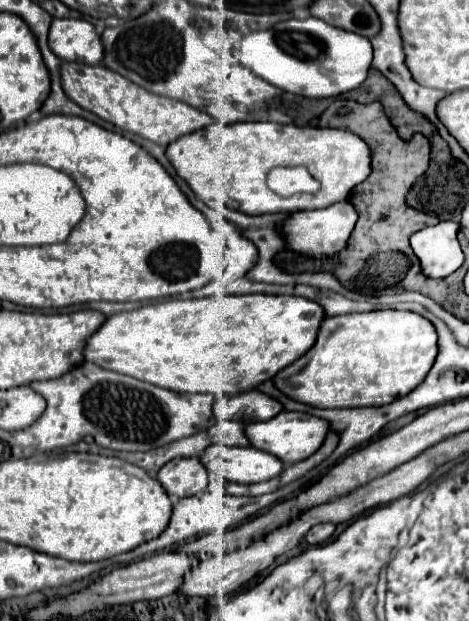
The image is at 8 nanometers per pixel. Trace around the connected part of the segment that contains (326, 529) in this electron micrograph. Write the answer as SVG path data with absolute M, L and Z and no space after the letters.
M320 523L320 525L314 525L314 527L306 533L304 541L306 541L308 545L320 545L320 543L324 543L324 541L330 539L330 535L334 533L334 529L336 529L334 523Z

